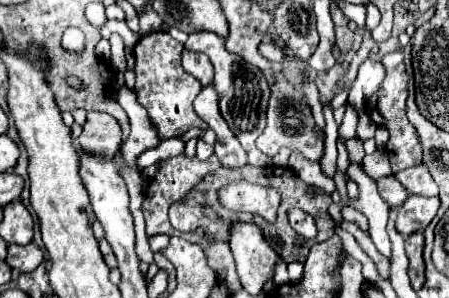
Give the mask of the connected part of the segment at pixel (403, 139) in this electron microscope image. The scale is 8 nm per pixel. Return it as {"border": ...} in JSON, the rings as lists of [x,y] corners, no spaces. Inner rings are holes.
{"border":[[[395,51],[385,57],[381,57],[381,63],[385,67],[385,79],[379,85],[377,91],[377,113],[379,113],[379,125],[383,125],[389,131],[389,141],[387,141],[387,155],[393,167],[393,173],[419,165],[421,163],[421,145],[417,143],[417,131],[413,131],[413,125],[409,119],[405,119],[405,99],[407,99],[407,71],[403,65],[403,53]]]}

